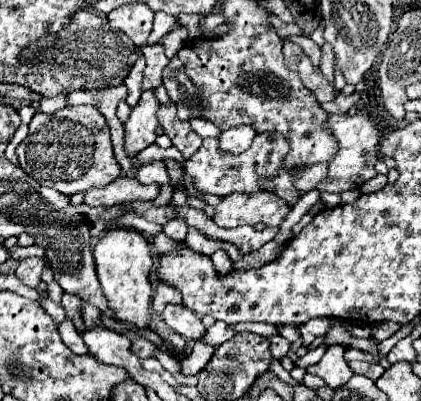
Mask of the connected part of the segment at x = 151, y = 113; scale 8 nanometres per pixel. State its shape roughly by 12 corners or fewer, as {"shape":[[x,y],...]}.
{"shape":[[150,90],[124,124],[128,158],[154,144],[158,100]]}

